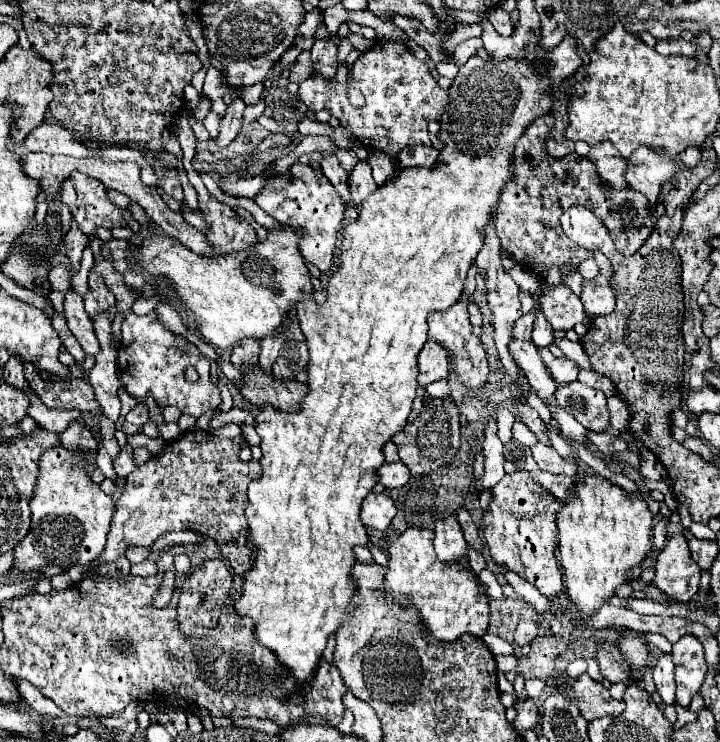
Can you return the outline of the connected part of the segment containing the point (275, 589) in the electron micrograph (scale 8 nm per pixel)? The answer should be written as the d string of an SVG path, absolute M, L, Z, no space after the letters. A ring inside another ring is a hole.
M565 37L559 43L559 47L555 47L549 53L545 53L537 45L527 45L527 59L523 59L523 61L515 61L515 59L493 61L493 59L481 59L479 55L473 55L465 65L461 65L457 77L453 79L453 85L447 91L449 103L441 117L441 131L439 131L439 137L445 141L445 147L441 149L437 165L433 169L425 169L425 167L401 169L399 175L395 177L395 183L385 183L371 197L367 197L367 201L363 201L363 205L359 207L359 217L341 229L341 233L343 233L341 257L337 259L337 265L331 269L331 275L329 275L327 301L323 305L319 305L315 301L303 301L297 305L297 317L299 317L301 331L305 335L305 343L309 349L309 361L305 367L309 393L303 397L303 401L299 403L299 411L295 411L295 413L277 409L273 405L263 405L257 413L255 429L261 437L263 477L249 485L249 505L245 509L245 517L249 523L249 545L255 553L255 565L251 571L247 571L243 575L243 579L245 579L243 593L235 601L235 611L239 615L249 615L255 619L255 635L257 635L259 643L269 647L279 657L279 661L293 671L295 679L301 685L313 681L315 669L323 655L329 633L335 633L351 617L349 603L351 603L351 597L355 595L355 587L353 587L353 579L351 579L351 567L355 563L353 545L367 545L367 531L359 519L361 503L371 493L373 485L377 483L375 471L377 471L377 467L383 465L383 445L395 433L403 431L407 425L407 417L409 417L411 403L415 399L415 389L417 389L417 371L419 371L417 355L427 341L427 315L435 309L447 309L459 301L459 297L463 293L467 269L471 267L479 249L483 247L483 225L491 221L491 213L497 209L503 183L511 179L511 155L513 155L515 139L521 137L521 133L531 123L531 119L551 113L553 87L559 87L565 79L573 77L579 65L581 65L581 59L577 55L577 41L573 37ZM533 57L543 57L547 61L545 75L539 75L535 71L535 67L531 65Z

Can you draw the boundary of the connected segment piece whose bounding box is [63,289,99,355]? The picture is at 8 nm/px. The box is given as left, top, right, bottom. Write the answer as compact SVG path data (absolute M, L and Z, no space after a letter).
M69 289L65 293L63 309L65 309L67 327L77 337L77 341L83 347L83 351L91 353L91 355L97 355L99 353L99 341L97 341L95 331L93 331L93 321L89 319L89 315L87 315L87 311L83 307L83 295L79 295L77 291Z

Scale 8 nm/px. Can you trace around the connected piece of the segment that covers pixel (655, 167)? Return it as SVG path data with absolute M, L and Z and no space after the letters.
M639 147L631 157L627 159L625 179L627 185L647 197L647 205L651 209L657 203L661 185L669 181L677 173L677 165L673 157L667 157L663 153L655 153L649 147Z

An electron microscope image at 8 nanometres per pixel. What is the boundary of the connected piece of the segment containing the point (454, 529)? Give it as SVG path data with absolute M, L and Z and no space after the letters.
M455 515L435 521L435 551L439 561L451 563L467 555L467 543Z

